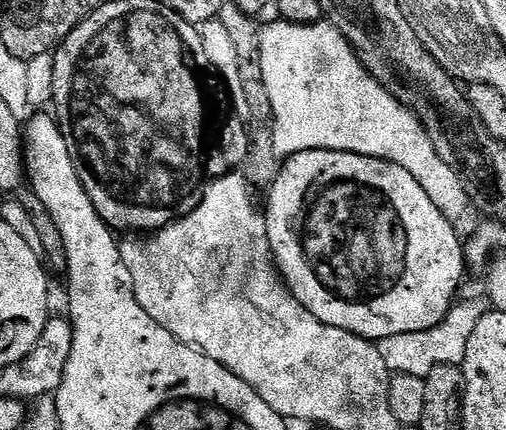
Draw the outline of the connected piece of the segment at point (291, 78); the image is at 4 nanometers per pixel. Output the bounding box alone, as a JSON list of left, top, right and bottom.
[259,20,469,220]

